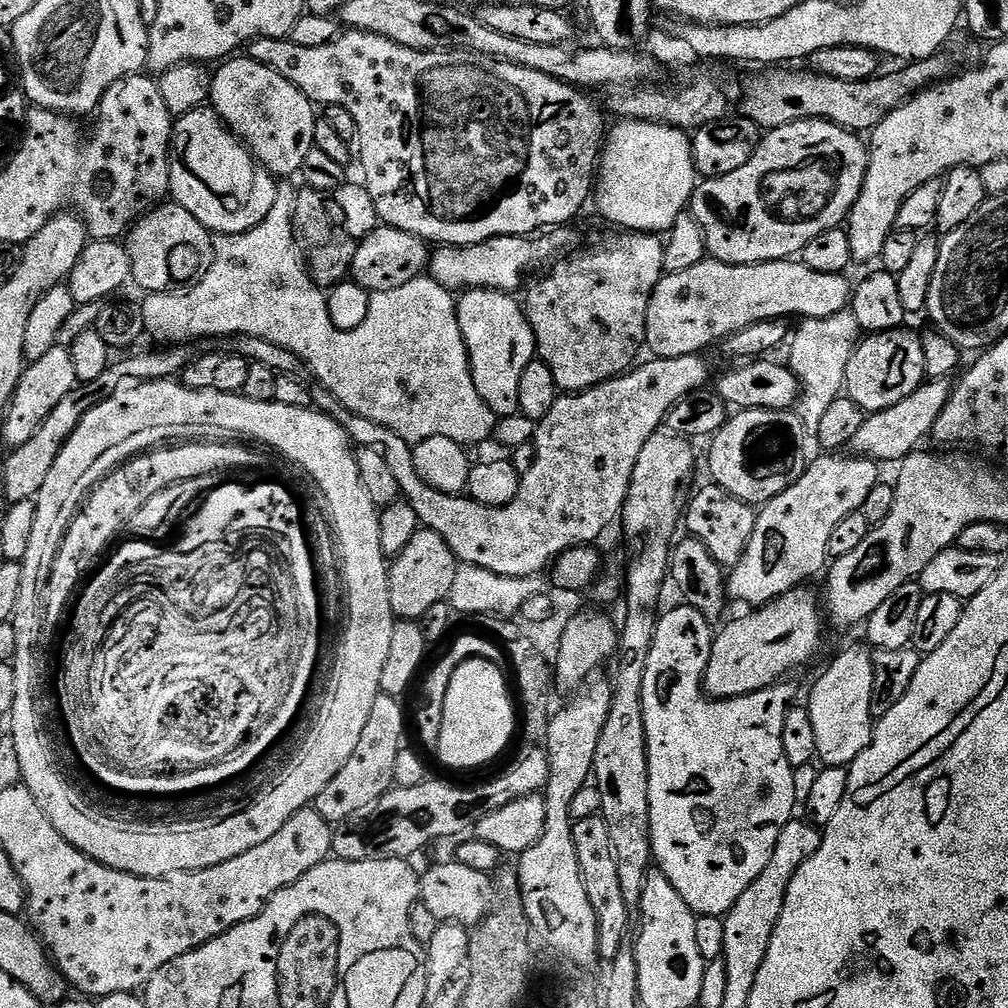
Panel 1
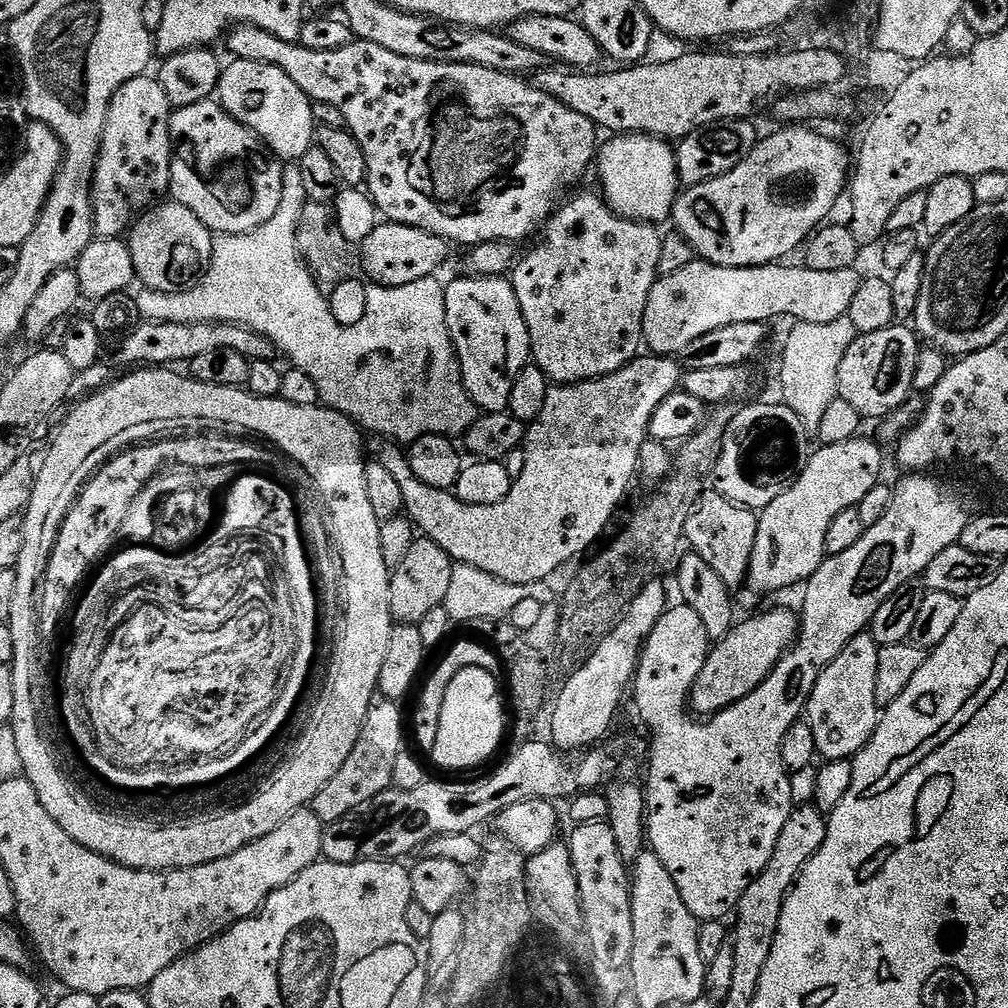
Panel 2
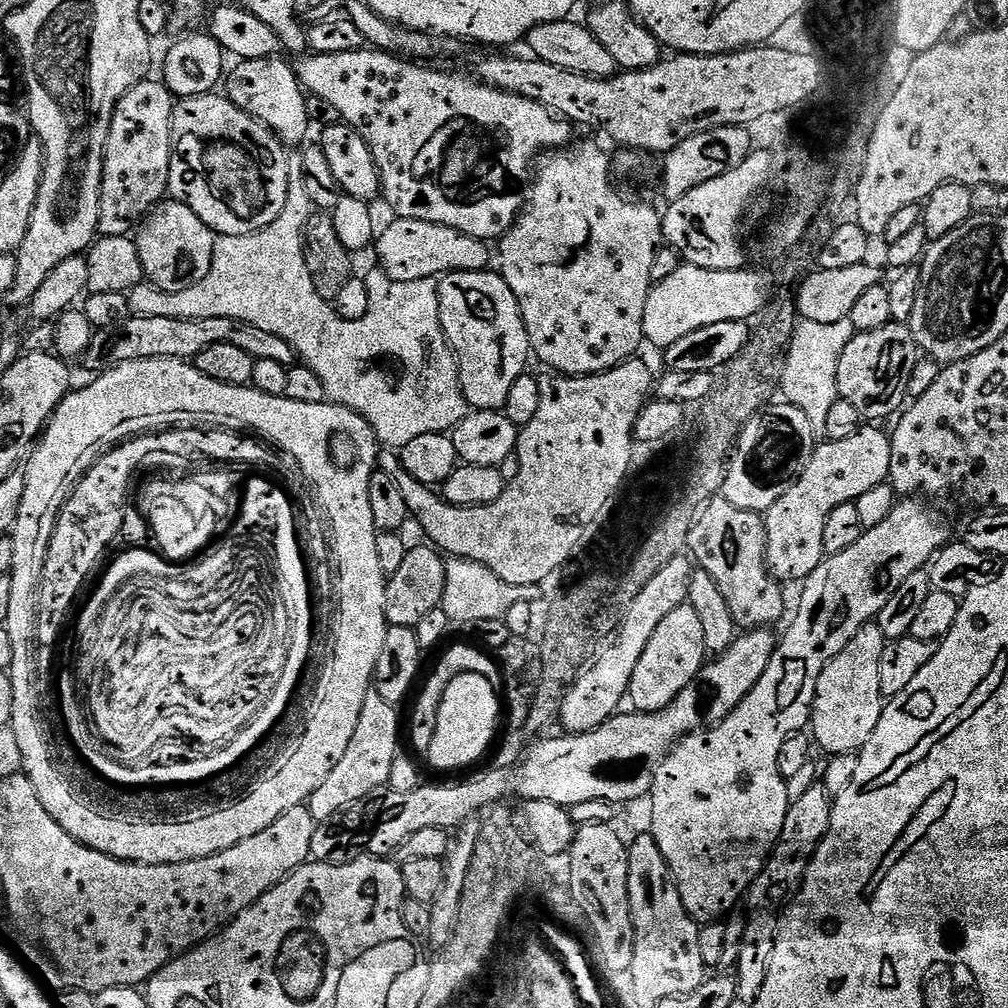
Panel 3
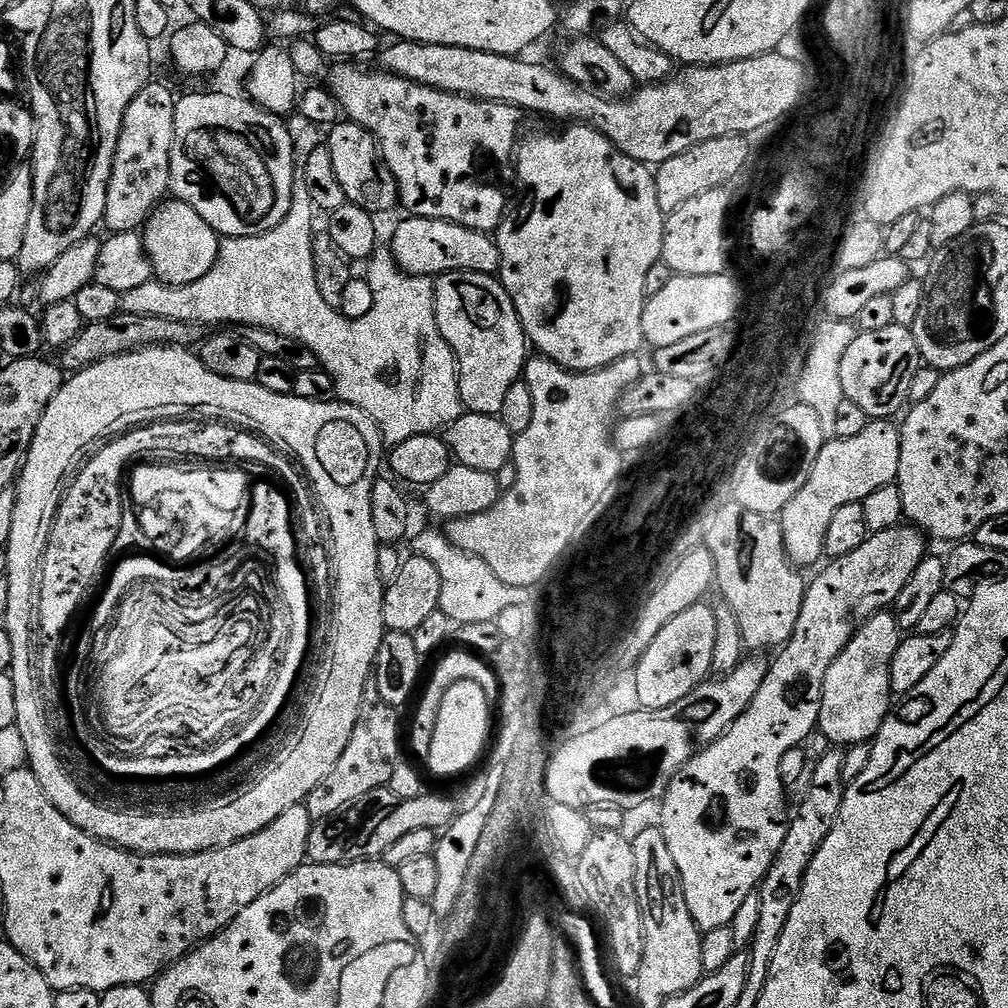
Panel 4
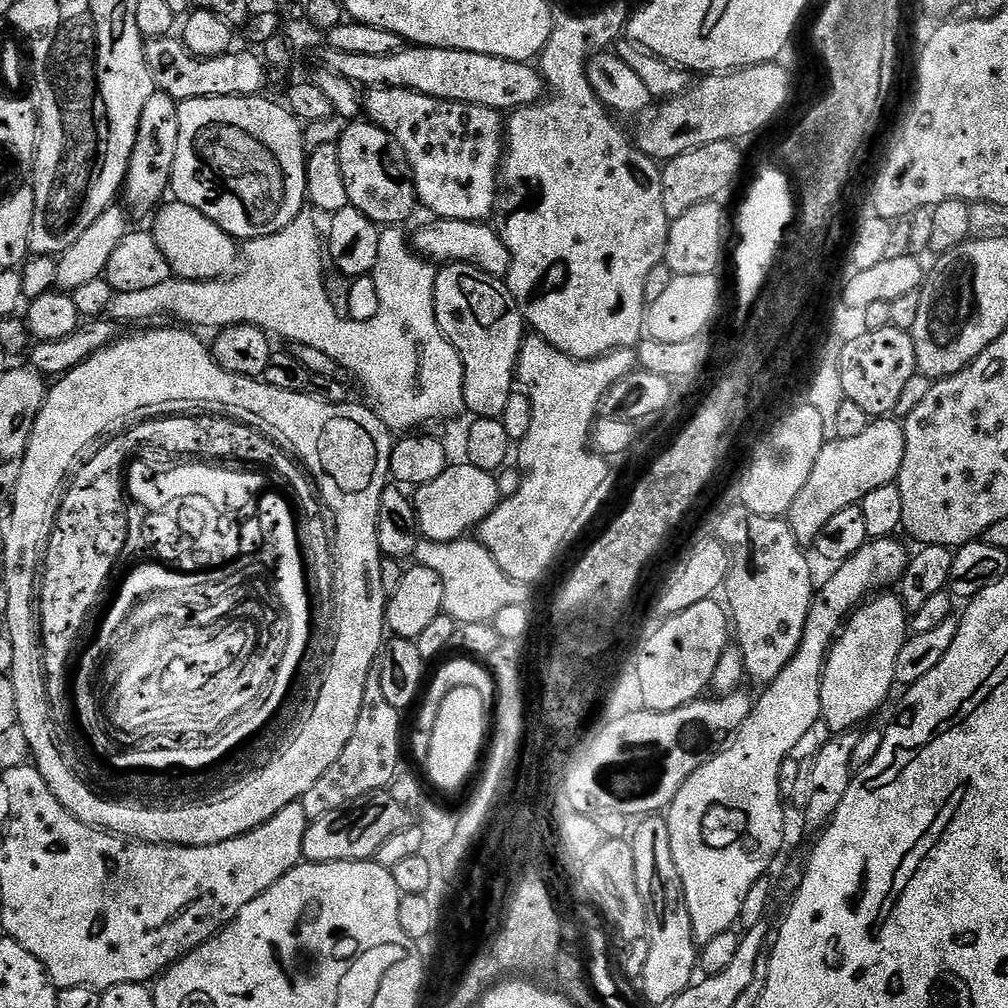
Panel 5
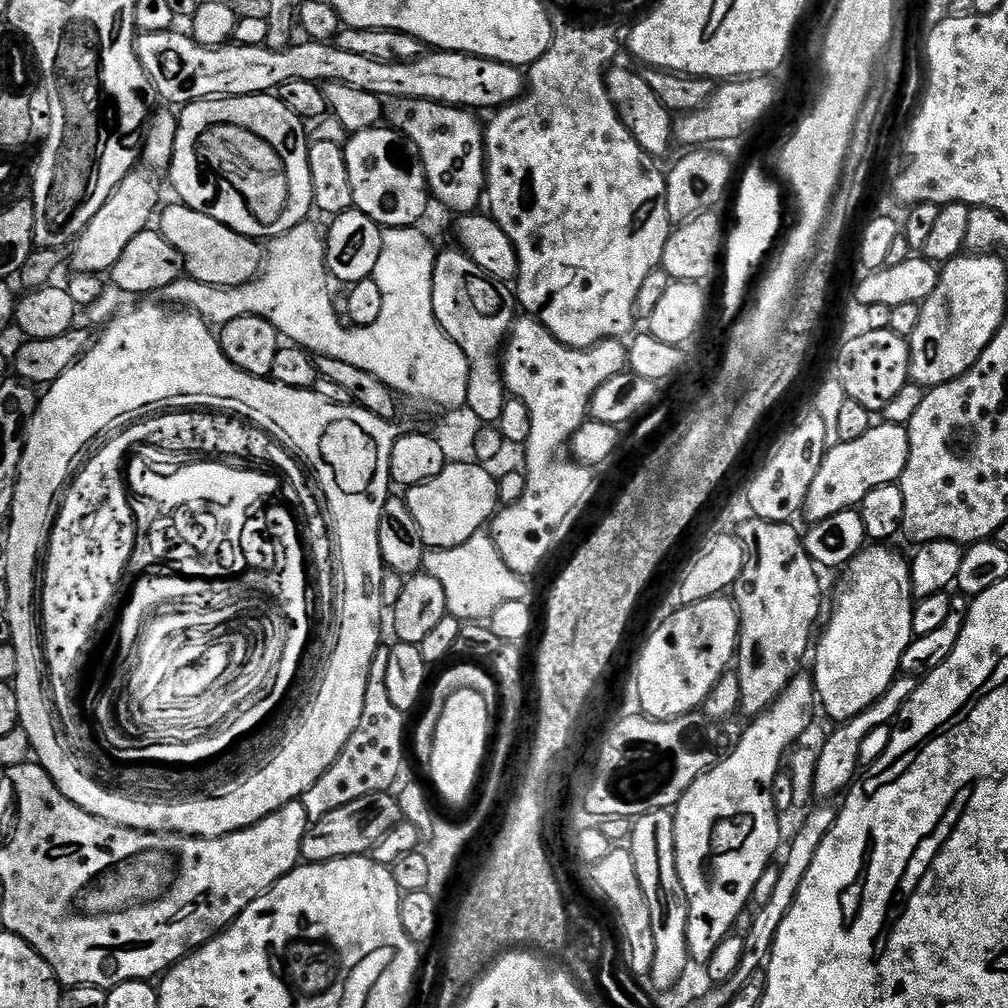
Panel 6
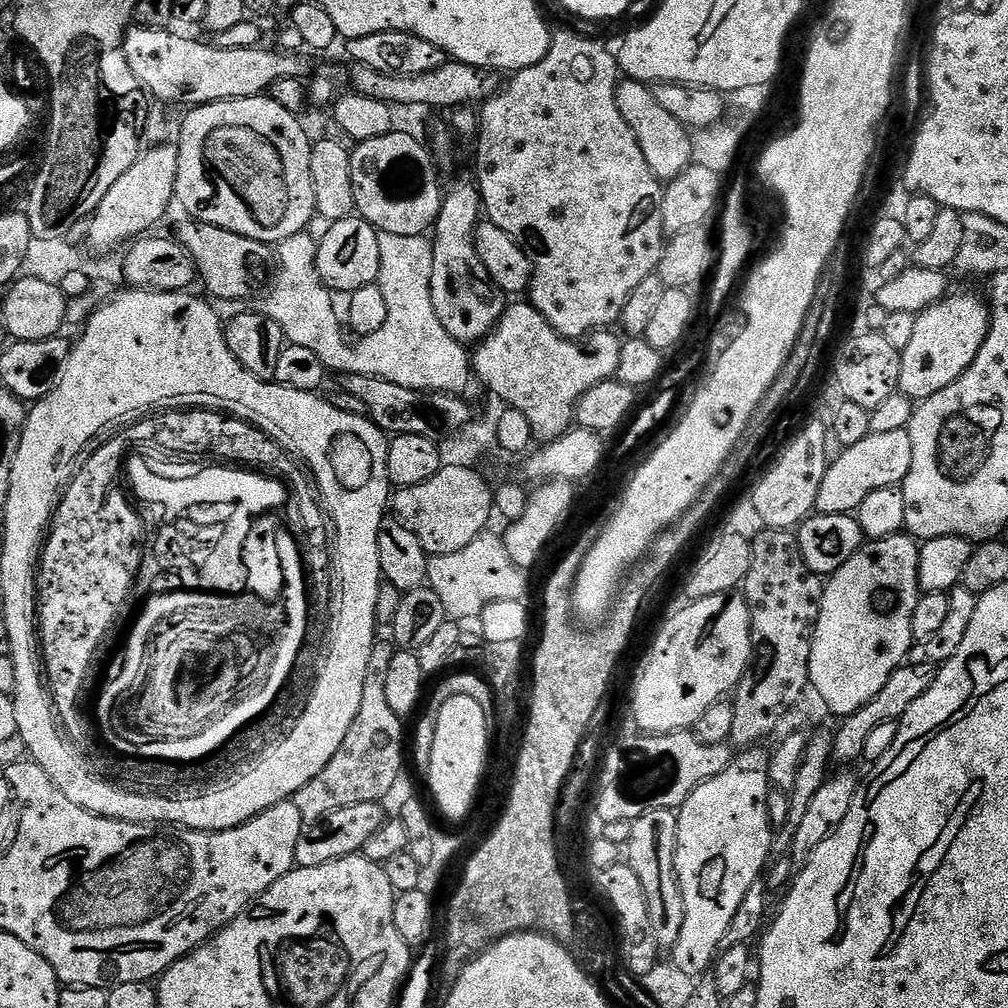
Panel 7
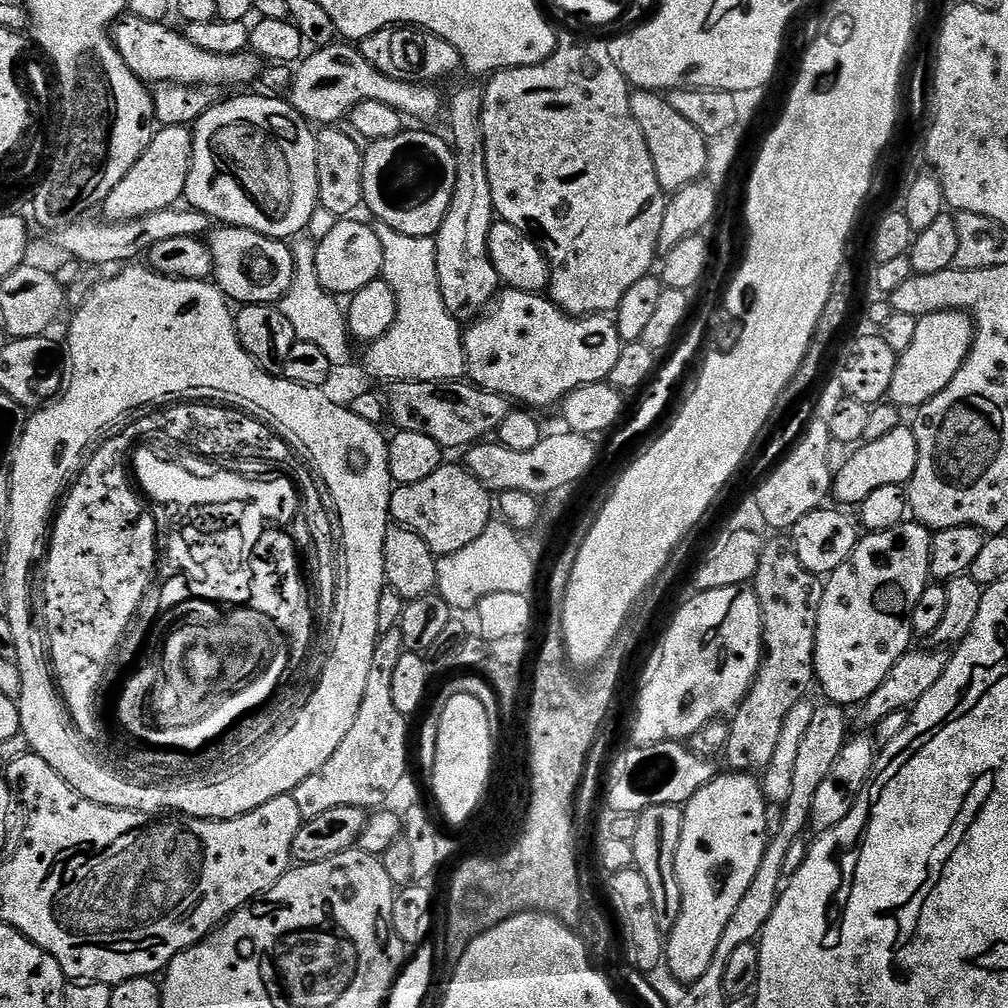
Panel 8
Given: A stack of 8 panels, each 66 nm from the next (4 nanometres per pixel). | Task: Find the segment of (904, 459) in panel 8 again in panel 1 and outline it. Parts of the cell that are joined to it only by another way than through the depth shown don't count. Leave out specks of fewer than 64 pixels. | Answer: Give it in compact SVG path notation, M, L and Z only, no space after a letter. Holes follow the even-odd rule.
M820 454L785 492L759 509L754 534L750 534L740 560L731 565L726 576L726 592L731 599L733 596L744 604L752 604L748 606L769 604L825 571L830 560L826 542L834 526L846 514L861 511L870 490L881 479L877 461L855 454L844 455Z

